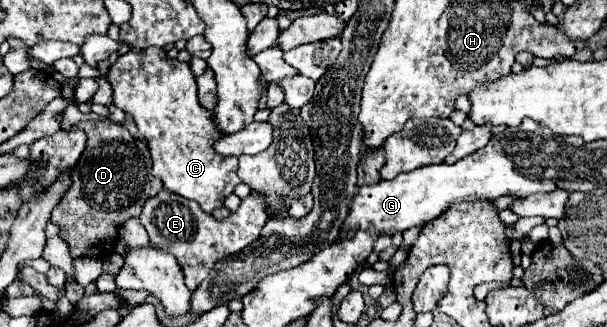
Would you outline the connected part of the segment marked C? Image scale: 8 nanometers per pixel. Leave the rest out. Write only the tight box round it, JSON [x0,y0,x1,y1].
[109,48,241,214]

